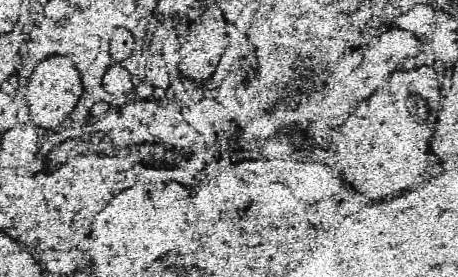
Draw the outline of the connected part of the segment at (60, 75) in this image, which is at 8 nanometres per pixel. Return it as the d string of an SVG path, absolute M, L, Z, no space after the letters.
M62 55L48 57L34 69L34 73L30 77L30 85L26 89L28 115L36 127L56 129L68 115L72 115L80 97L82 97L82 79L80 79L80 73L74 67L74 63Z

